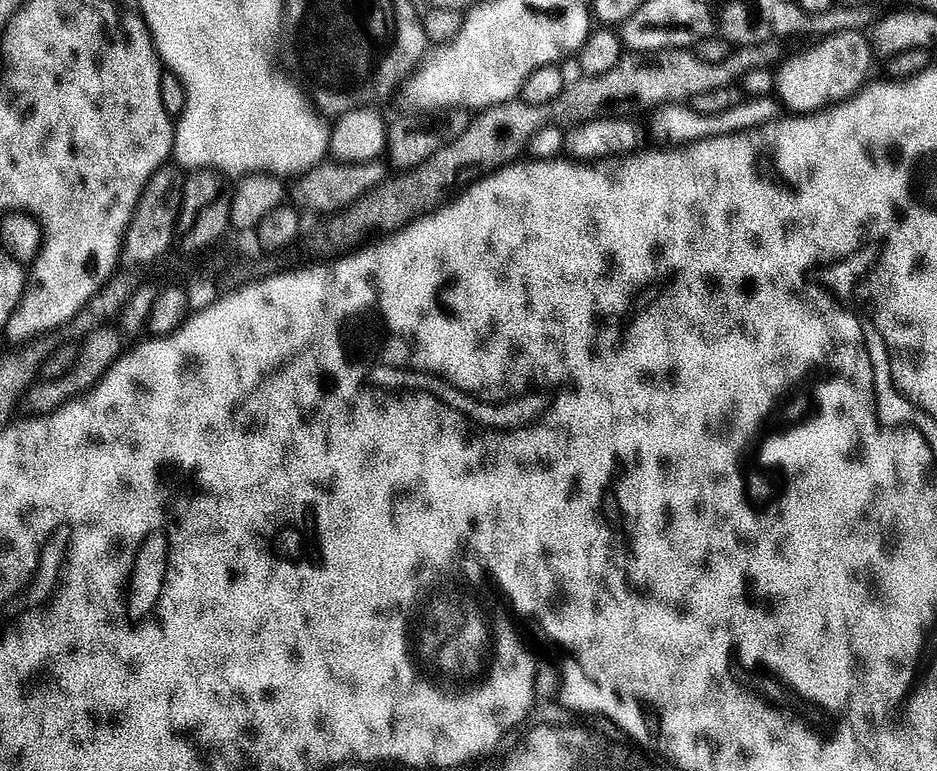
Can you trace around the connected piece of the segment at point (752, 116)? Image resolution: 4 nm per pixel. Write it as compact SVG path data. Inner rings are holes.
M753 96L744 99L734 110L728 110L721 116L698 114L688 104L664 104L661 108L655 109L647 120L649 119L648 132L660 143L657 145L683 146L709 140L711 136L733 136L739 132L752 132L755 128L781 119L781 116L781 105L772 96Z

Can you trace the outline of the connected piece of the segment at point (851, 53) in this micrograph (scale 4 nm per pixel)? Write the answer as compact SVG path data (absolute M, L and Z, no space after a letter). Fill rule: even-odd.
M863 31L826 36L817 48L808 48L783 61L774 72L774 96L789 113L811 114L851 100L869 83L874 53Z

